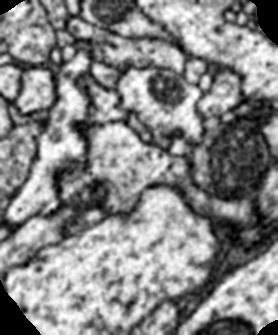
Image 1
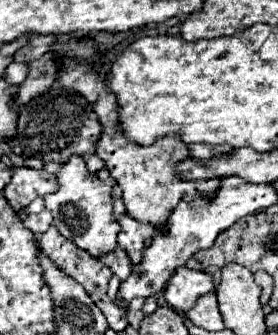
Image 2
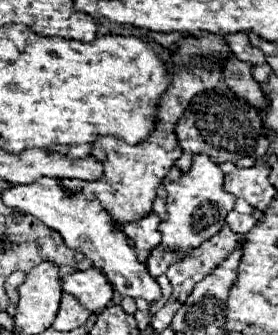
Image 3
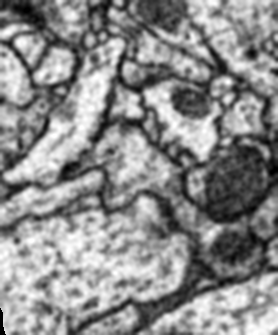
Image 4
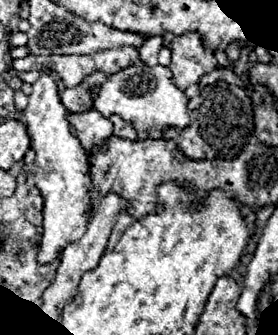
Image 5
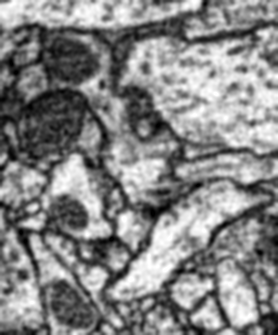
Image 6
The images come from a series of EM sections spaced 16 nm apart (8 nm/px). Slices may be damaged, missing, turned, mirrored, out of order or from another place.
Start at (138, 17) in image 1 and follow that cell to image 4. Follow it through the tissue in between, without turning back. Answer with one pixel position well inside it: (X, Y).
(158, 6)

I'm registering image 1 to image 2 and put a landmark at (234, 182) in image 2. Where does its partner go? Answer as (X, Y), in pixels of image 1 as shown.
(51, 206)

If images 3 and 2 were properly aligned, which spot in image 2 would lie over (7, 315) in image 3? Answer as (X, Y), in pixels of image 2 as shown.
(270, 315)

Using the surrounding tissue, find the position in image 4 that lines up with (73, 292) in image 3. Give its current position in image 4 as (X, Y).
(40, 68)

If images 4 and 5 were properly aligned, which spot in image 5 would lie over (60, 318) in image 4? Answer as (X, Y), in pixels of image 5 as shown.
(174, 334)

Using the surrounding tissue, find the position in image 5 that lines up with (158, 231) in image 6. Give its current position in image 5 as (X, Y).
(75, 148)

